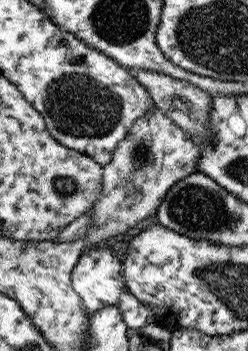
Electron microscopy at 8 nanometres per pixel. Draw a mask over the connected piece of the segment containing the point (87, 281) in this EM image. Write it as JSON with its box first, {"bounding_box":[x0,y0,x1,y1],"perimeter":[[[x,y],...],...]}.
{"bounding_box":[72,246,127,314],"perimeter":[[[95,246],[81,254],[79,259],[79,263],[72,272],[72,281],[75,291],[83,299],[85,309],[92,314],[111,304],[118,306],[120,297],[127,288],[122,270],[122,257],[114,252],[113,247]]]}

